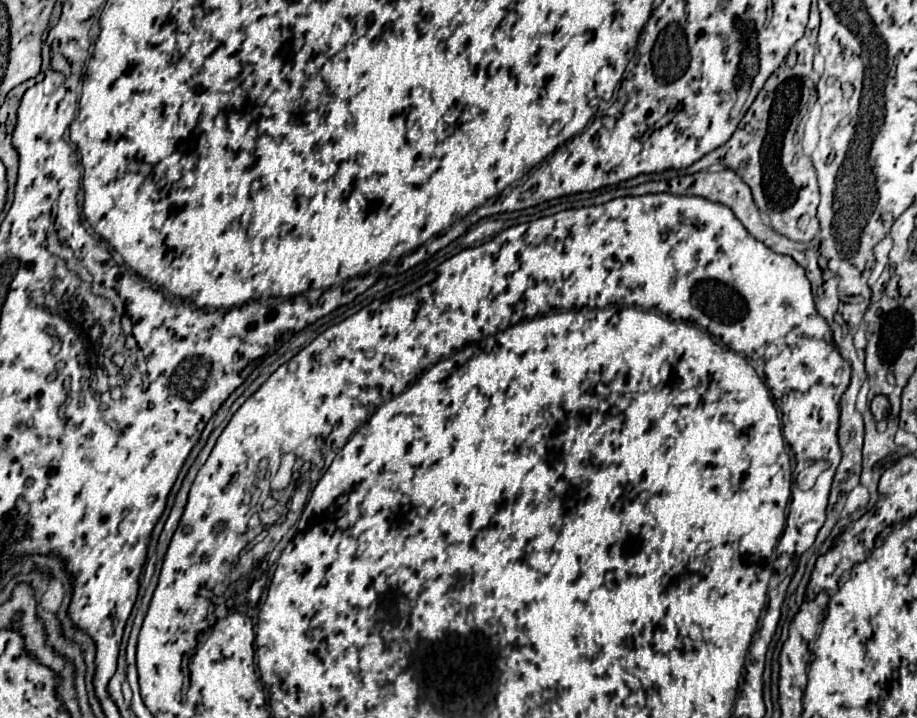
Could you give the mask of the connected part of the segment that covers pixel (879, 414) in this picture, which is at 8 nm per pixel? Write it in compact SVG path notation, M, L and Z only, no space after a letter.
M875 396L875 400L871 402L871 412L873 412L873 418L877 422L887 420L887 416L889 416L889 400L885 400L885 396Z

